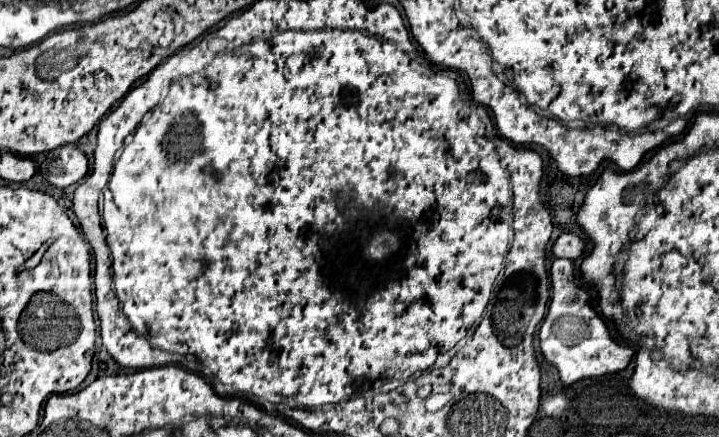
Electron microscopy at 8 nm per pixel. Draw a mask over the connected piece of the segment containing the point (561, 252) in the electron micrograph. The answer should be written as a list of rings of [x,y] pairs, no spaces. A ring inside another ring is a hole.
[[[560,234],[560,238],[552,246],[552,254],[556,258],[576,260],[584,250],[584,242],[576,234]]]

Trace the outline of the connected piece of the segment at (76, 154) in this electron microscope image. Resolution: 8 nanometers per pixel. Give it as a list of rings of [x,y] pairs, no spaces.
[[[60,146],[46,154],[46,160],[40,164],[40,172],[50,184],[68,188],[86,178],[88,158],[74,146]]]

